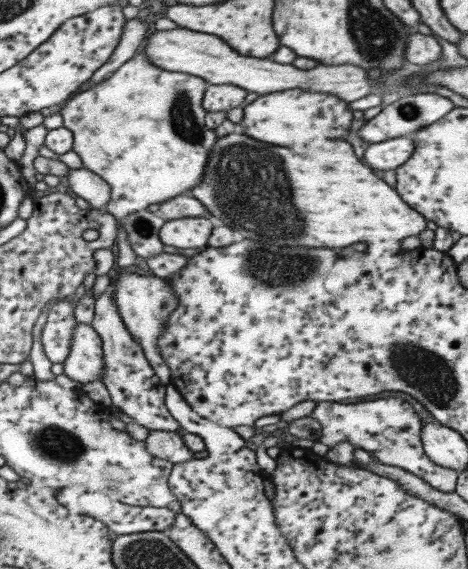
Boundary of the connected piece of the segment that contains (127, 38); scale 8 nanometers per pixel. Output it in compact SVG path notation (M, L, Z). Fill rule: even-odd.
M136 18L125 22L122 36L120 36L120 40L118 40L118 44L112 51L110 58L92 73L92 76L83 87L88 88L92 84L98 84L98 82L106 80L120 64L124 64L128 58L132 58L132 54L136 52L138 45L142 44L146 38L146 27L146 23L139 22Z

